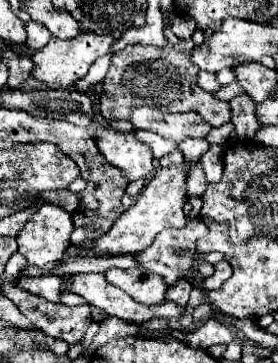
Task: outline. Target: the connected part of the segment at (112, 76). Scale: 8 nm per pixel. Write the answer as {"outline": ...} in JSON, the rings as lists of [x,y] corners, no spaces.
{"outline":[[[181,40],[177,44],[167,44],[165,50],[157,46],[143,46],[143,44],[129,44],[123,50],[115,52],[111,58],[111,70],[105,76],[103,92],[99,98],[99,110],[107,120],[127,120],[129,112],[135,106],[155,106],[167,108],[171,112],[197,112],[203,120],[219,128],[231,122],[231,108],[229,102],[221,102],[197,86],[197,72],[191,66],[191,58],[187,54],[193,50],[193,40]]]}

